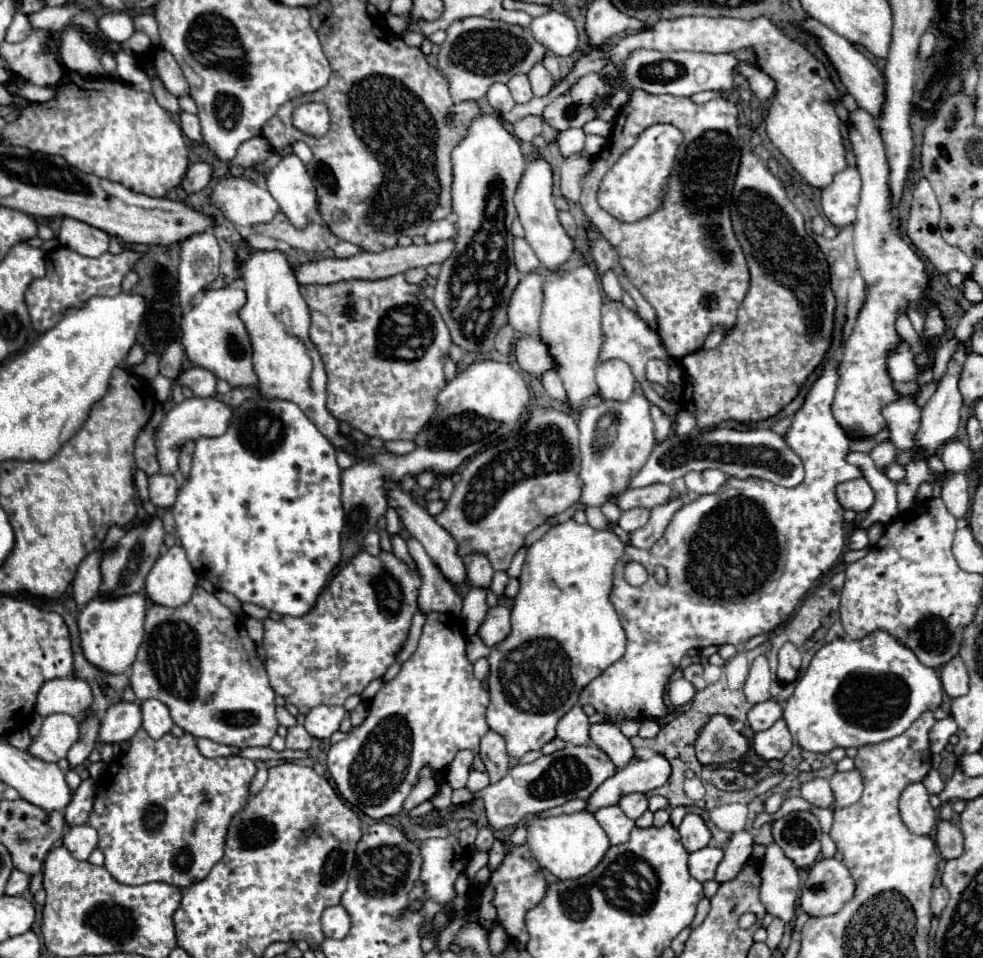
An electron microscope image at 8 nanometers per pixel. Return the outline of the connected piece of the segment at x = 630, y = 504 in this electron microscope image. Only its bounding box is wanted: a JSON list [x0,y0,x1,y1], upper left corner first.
[618,484,672,510]

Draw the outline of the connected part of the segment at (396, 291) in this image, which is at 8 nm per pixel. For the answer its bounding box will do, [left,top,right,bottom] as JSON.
[300,274,450,440]

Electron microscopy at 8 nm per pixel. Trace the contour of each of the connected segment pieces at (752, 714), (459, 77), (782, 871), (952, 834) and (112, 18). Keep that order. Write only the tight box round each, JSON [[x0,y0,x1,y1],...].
[[748,700,782,732],[438,18,546,102],[760,842,800,926],[936,820,962,860],[98,14,134,44]]

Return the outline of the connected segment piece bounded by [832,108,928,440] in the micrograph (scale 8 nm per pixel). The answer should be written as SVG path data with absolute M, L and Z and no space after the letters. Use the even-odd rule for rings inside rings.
M856 108L854 112L850 112L846 126L852 150L856 154L856 168L862 176L858 218L854 222L854 248L860 274L868 286L868 296L858 314L852 334L844 340L844 356L838 368L840 382L832 402L832 414L842 426L842 430L852 440L858 440L874 436L886 428L886 420L882 418L880 410L882 406L898 398L892 390L892 382L886 370L886 354L900 342L894 322L898 312L906 310L908 304L924 304L924 294L928 290L928 274L920 256L900 236L898 222L892 216L894 210L888 188L888 160L876 118L870 112Z

